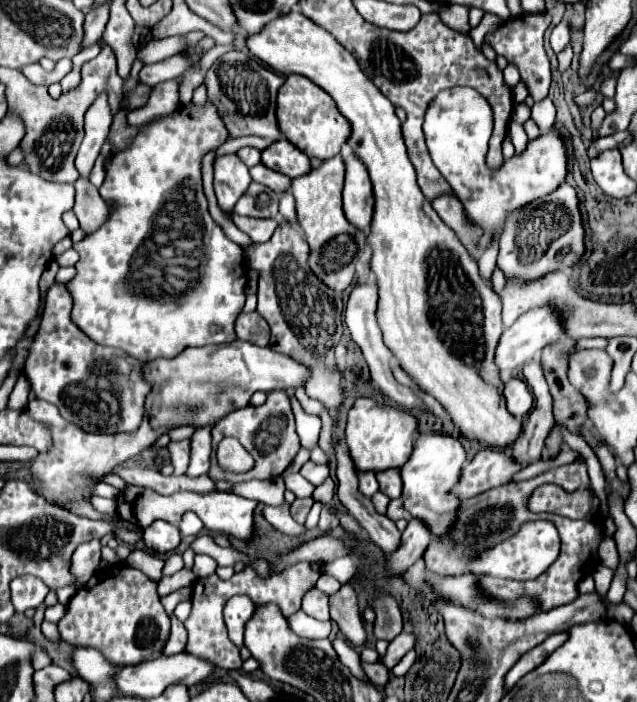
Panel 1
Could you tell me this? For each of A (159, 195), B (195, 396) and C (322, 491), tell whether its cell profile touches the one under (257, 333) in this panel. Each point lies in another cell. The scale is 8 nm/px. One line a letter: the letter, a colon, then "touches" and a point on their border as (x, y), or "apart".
A: touches (234, 325)
B: touches (250, 342)
C: apart

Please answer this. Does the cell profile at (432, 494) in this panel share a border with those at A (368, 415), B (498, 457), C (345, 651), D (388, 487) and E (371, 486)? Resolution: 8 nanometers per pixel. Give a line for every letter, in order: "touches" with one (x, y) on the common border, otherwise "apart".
A: touches (410, 454)
B: touches (455, 484)
C: apart
D: touches (401, 482)
E: apart

